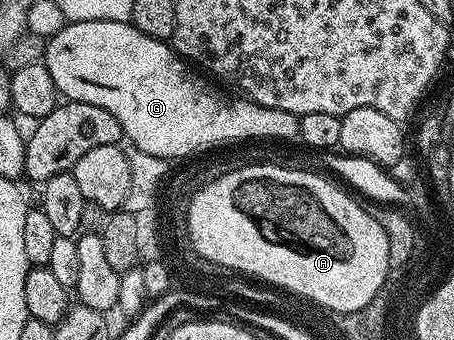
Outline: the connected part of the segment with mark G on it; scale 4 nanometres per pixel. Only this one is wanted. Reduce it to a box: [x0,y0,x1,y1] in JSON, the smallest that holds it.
[44,21,299,161]

